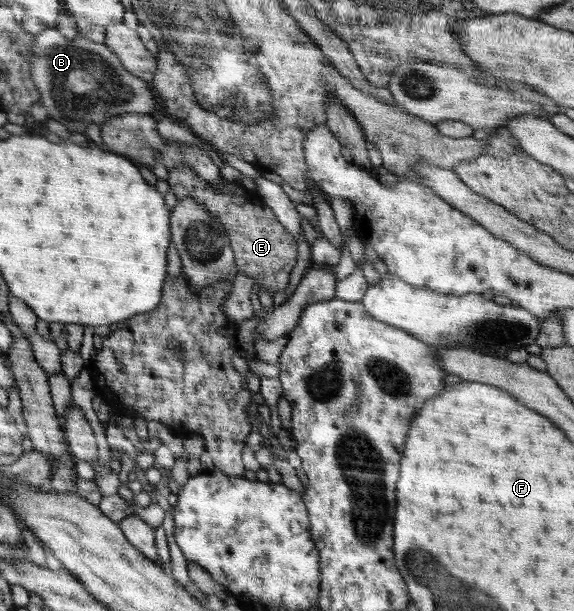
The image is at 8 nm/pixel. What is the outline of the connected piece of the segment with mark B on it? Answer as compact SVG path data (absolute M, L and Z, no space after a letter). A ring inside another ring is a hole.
M47 28L41 33L33 34L36 40L30 48L30 70L32 81L40 90L41 103L46 108L49 118L58 120L69 128L73 134L85 134L87 126L97 124L101 126L106 120L122 114L143 113L154 115L158 119L165 116L159 112L158 98L153 94L148 83L141 78L133 76L119 60L119 57L103 42L96 43L83 36L77 36L72 40L53 28Z

